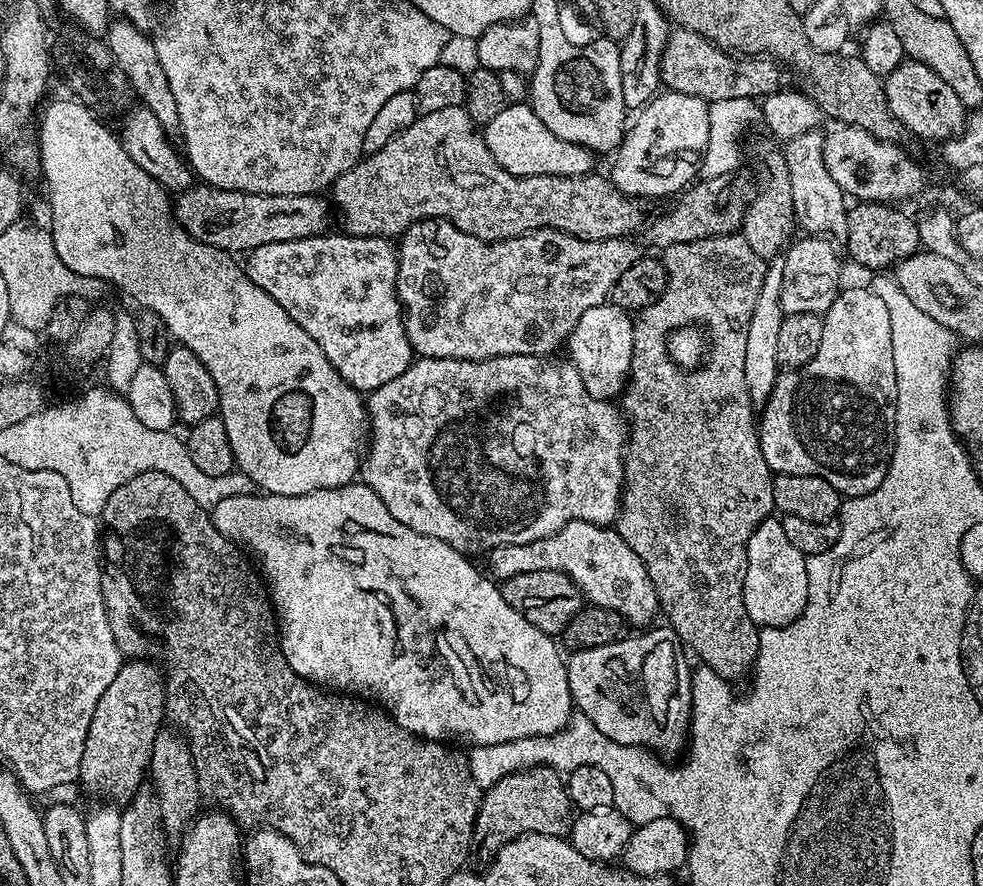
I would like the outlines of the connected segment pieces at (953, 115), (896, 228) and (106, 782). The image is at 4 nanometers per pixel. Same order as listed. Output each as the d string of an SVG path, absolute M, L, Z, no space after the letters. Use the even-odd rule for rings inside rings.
M905 59L892 73L883 77L883 82L886 102L905 133L913 132L924 140L943 142L964 129L966 109L963 102L946 82L942 82L942 78L938 78L938 74L934 74L934 70L930 70L930 66Z
M856 202L849 207L846 247L854 263L876 268L872 270L888 270L921 250L919 223L900 208L888 202Z
M135 658L121 663L114 682L106 686L106 694L102 694L102 698L98 698L98 706L94 706L94 718L90 718L90 730L82 750L79 783L116 802L136 796L151 763L154 738L165 720L161 665Z

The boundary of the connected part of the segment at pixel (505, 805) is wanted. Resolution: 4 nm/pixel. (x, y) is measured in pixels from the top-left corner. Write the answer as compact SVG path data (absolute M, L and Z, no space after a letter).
M527 768L510 774L494 786L490 786L480 797L480 809L476 815L476 833L474 844L477 849L488 847L489 850L501 848L509 840L517 840L526 832L541 832L547 836L567 837L572 830L574 805L566 787L566 780L553 768Z

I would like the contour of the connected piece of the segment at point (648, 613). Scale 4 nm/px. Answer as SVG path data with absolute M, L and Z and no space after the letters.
M571 520L566 526L562 526L562 530L541 540L493 548L487 553L486 560L489 568L487 571L500 582L509 580L514 574L526 574L534 570L565 572L580 587L589 605L614 610L622 614L629 625L651 625L655 621L652 619L656 612L658 616L661 611L660 596L642 558L638 558L638 554L630 550L628 543L612 526Z

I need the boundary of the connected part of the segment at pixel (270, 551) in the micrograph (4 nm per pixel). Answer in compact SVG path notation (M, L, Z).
M353 482L344 484L340 488L323 488L322 490L314 490L310 494L298 494L297 496L249 494L247 496L235 496L234 498L222 498L222 502L218 502L218 506L214 506L210 509L210 515L212 517L212 525L214 525L226 539L243 549L243 551L258 565L259 571L262 573L262 579L270 593L272 607L278 621L280 649L286 658L286 662L290 662L290 670L294 670L302 679L310 680L313 684L323 686L328 690L351 690L361 697L371 698L373 701L378 702L379 707L387 710L392 719L395 720L397 724L402 725L407 732L412 732L416 736L423 736L426 740L434 740L437 742L445 739L444 732L449 732L450 735L457 736L460 740L465 740L468 746L477 744L501 744L502 742L510 742L518 738L530 738L531 736L552 736L556 732L561 732L561 730L568 725L569 720L572 719L574 715L574 705L572 702L572 695L570 694L570 682L568 681L568 665L565 657L563 655L560 657L561 649L558 647L558 644L558 649L556 649L556 644L552 641L555 639L553 639L549 633L538 630L538 626L526 622L526 618L522 618L522 614L518 614L518 610L514 610L514 606L510 606L510 602L506 602L506 598L502 598L500 584L497 583L495 579L485 575L483 571L480 573L479 570L472 565L475 563L473 563L469 557L465 556L463 552L446 546L446 542L438 542L438 538L430 538L426 534L418 534L418 530L410 530L410 526L402 526L402 522L398 522L398 518L394 518L394 514L390 514L390 510L386 510L386 502L382 502L382 498L374 492L369 484Z

